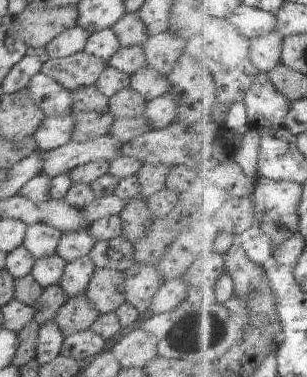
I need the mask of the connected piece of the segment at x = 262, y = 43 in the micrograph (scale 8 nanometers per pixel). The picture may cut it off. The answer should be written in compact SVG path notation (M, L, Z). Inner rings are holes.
M279 31L253 38L251 41L253 64L257 64L259 70L266 74L277 68L282 63L284 42L285 37Z

